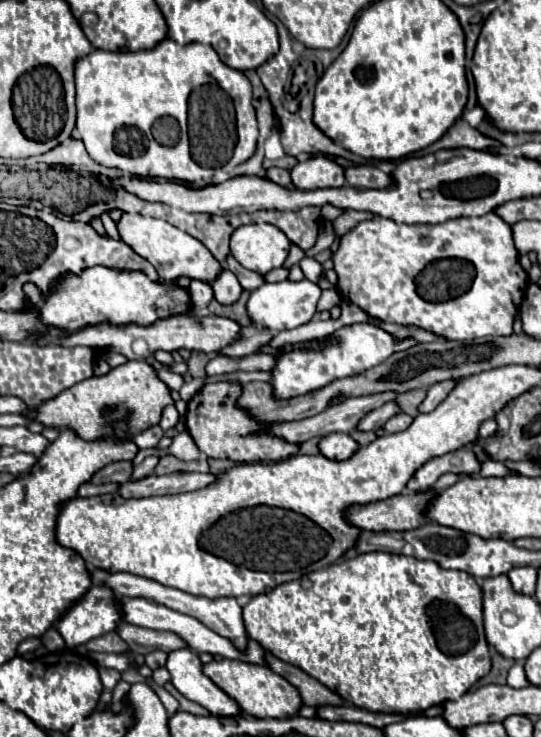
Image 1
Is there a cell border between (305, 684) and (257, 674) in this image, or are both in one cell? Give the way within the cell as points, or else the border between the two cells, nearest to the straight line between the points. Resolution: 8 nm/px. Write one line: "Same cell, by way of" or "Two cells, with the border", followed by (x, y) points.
Two cells, with the border (264, 664), (273, 673), (281, 675), (282, 678), (285, 678), (297, 689), (298, 694), (301, 696), (302, 704)

